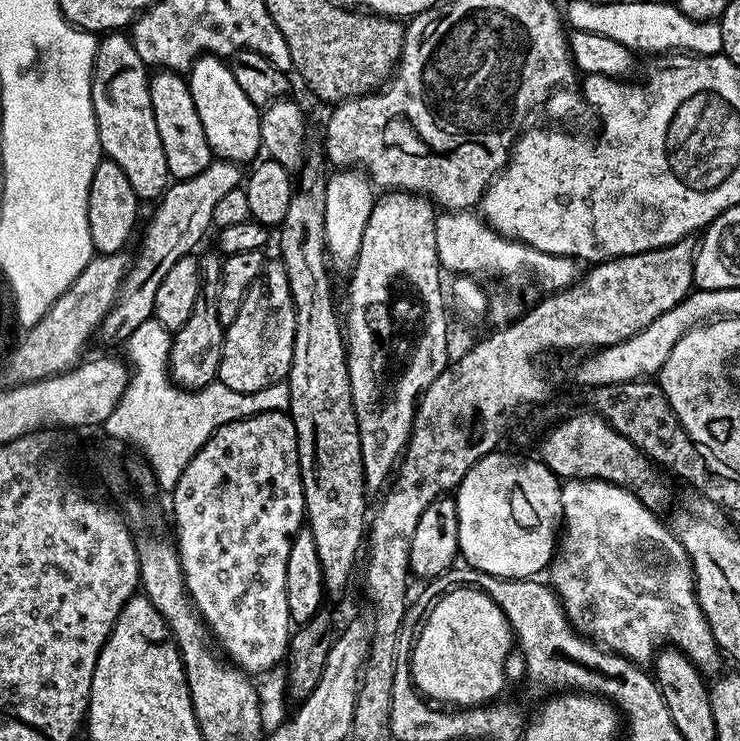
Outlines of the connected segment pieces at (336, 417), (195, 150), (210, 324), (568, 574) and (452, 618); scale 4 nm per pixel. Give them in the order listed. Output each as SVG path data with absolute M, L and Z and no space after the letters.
M309 151L298 172L298 187L290 198L290 210L278 226L280 232L280 256L290 282L292 301L296 306L296 333L294 334L294 358L286 377L289 386L287 413L294 422L298 442L298 462L304 491L306 526L314 534L314 546L318 550L318 562L322 570L325 593L340 592L352 576L356 555L361 555L366 540L366 517L370 512L364 497L364 467L362 466L362 442L358 434L358 418L350 390L348 373L348 349L342 320L336 317L336 300L332 297L332 280L328 277L330 260L324 243L324 185L326 183L326 156L323 151Z
M160 70L149 79L150 86L150 102L154 106L154 122L158 122L158 135L162 137L162 150L166 150L166 166L168 167L168 175L173 181L185 180L186 178L194 178L198 174L202 174L206 170L206 166L210 166L214 159L214 153L211 146L206 142L206 130L202 130L202 118L198 118L198 106L194 106L194 98L188 89L188 81L181 73Z
M211 250L205 256L199 257L200 285L198 286L198 302L194 302L194 310L190 310L190 318L181 328L171 333L168 367L171 379L181 389L200 389L217 379L220 363L222 362L222 346L224 345L225 325L218 318L218 294L222 286L222 266L224 265L221 253Z
M565 480L562 498L562 531L546 580L560 598L568 622L581 636L591 637L601 648L625 656L644 666L665 646L677 648L701 673L715 673L722 653L696 597L696 580L692 577L692 562L673 529L659 519L657 513L640 501L627 488L605 480Z
M451 588L428 609L417 631L412 645L412 683L421 696L444 706L457 709L483 706L495 701L504 688L504 667L511 648L513 651L514 633L504 611L482 590Z

